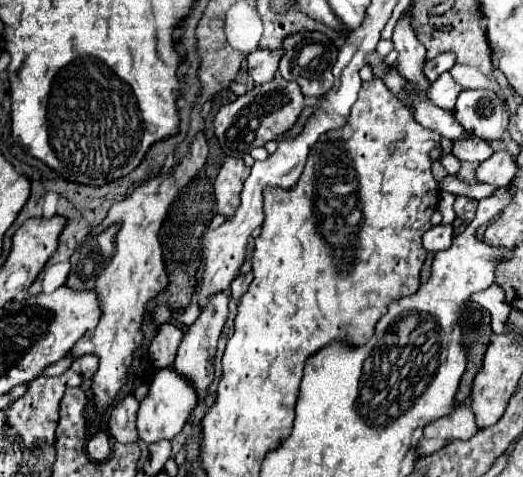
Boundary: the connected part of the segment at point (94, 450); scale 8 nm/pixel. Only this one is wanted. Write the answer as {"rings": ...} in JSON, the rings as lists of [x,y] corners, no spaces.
{"rings":[[[96,431],[90,439],[88,439],[88,445],[86,445],[86,451],[88,455],[94,459],[94,461],[106,461],[108,455],[110,455],[110,437],[104,433],[104,431]]]}

